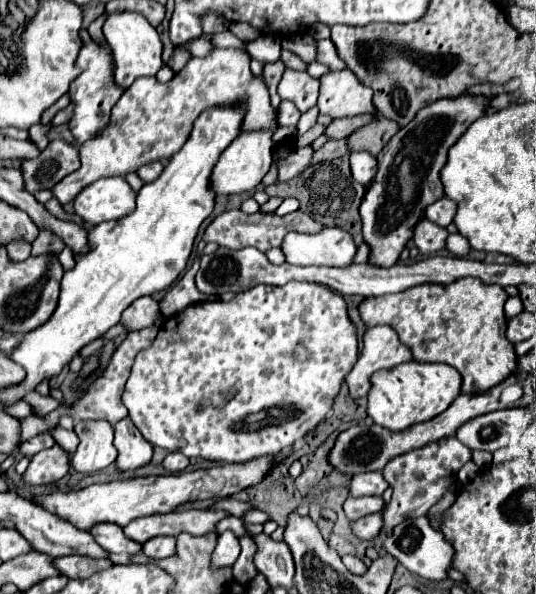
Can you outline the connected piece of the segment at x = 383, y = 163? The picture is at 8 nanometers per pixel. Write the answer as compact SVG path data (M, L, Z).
M463 93L457 99L439 99L423 107L415 119L399 129L377 155L379 171L361 203L363 239L369 245L369 263L391 267L399 261L401 251L413 237L415 225L423 219L425 209L443 197L439 171L447 163L449 147L467 131L467 127L487 113L491 99Z

